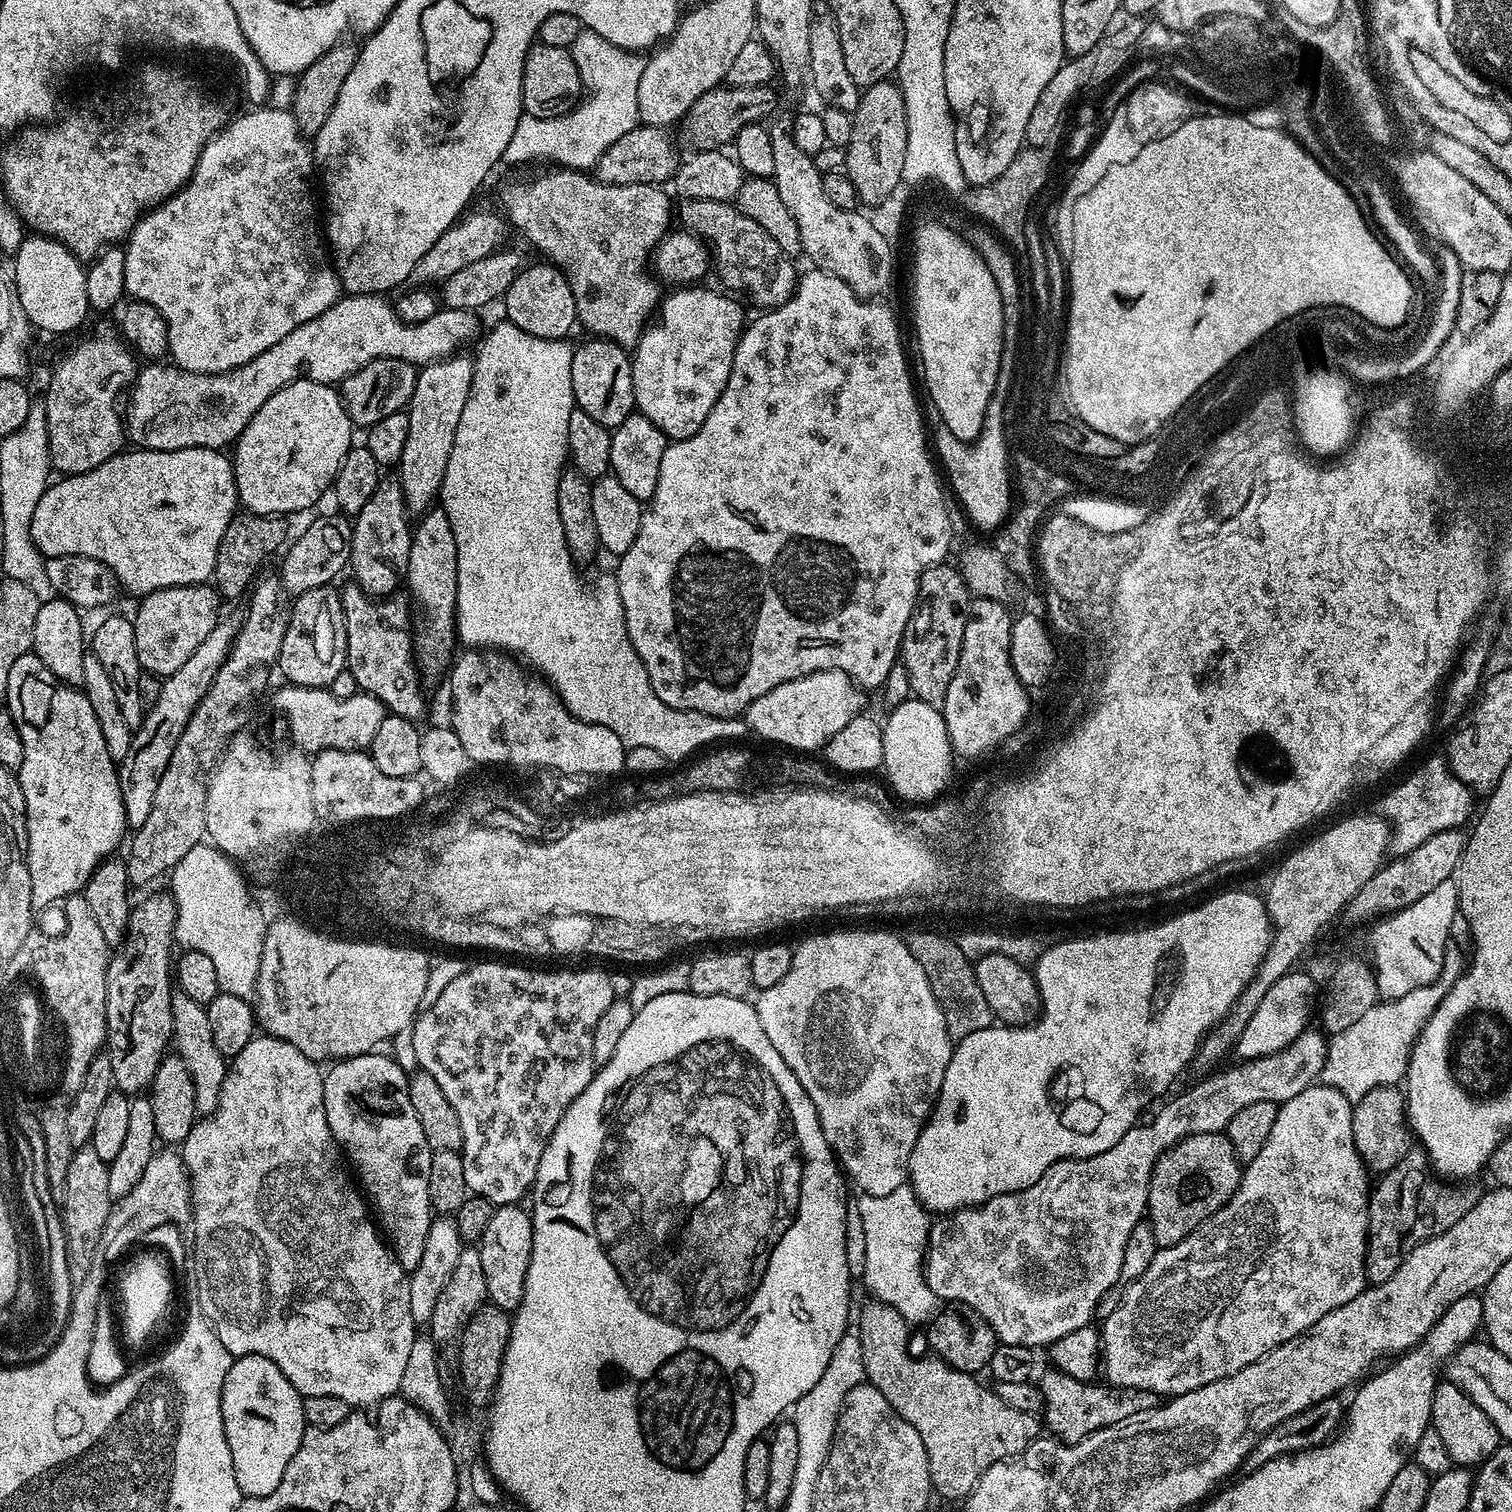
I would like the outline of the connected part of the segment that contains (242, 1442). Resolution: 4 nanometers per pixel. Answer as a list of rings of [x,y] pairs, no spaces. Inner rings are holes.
[[[235,1357],[222,1388],[222,1426],[241,1493],[265,1496],[282,1482],[282,1474],[302,1442],[304,1397],[270,1358]]]

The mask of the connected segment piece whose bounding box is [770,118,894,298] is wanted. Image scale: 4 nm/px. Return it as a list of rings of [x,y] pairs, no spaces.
[[[791,119],[778,121],[771,125],[770,131],[774,146],[774,170],[770,179],[778,188],[783,205],[797,222],[803,255],[808,255],[815,267],[834,274],[834,278],[842,278],[856,296],[883,297],[880,295],[892,284],[894,249],[874,230],[863,211],[838,210],[838,206],[827,200],[822,191],[822,168],[816,165],[813,157],[802,154],[802,149],[795,145]]]

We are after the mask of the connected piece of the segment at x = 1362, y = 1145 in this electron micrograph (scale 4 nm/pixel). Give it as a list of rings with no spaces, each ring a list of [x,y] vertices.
[[[1380,1085],[1370,1090],[1352,1109],[1354,1146],[1372,1174],[1389,1172],[1414,1147],[1412,1129],[1408,1126],[1408,1102],[1397,1085]]]

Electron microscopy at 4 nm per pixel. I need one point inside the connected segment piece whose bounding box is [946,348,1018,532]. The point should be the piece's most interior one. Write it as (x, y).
(985, 488)

